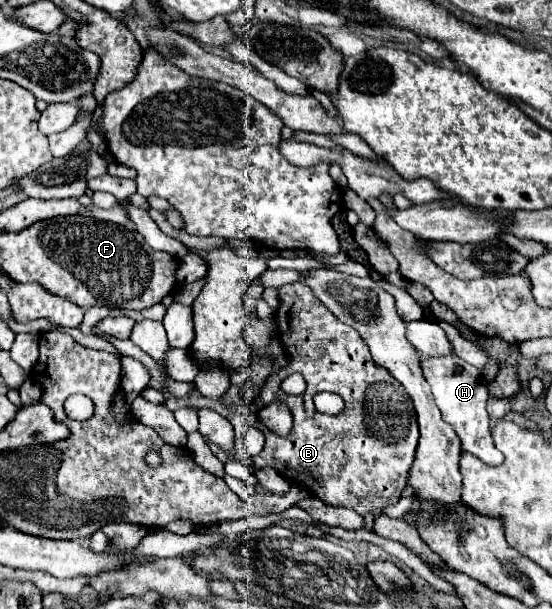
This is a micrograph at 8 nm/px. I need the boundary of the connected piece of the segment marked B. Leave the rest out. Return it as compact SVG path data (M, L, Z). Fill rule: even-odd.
M294 282L294 284L284 284L278 288L278 298L280 298L280 306L274 312L276 324L278 324L278 336L282 340L282 346L290 358L288 370L290 372L300 372L306 378L306 392L300 396L288 396L286 392L282 392L280 382L284 380L284 370L276 372L274 376L270 376L264 386L260 388L258 398L252 404L264 406L270 404L274 400L286 402L290 406L290 412L294 416L294 424L292 430L286 438L274 434L272 430L264 428L258 422L258 410L252 408L250 414L250 424L258 430L262 430L262 434L266 436L266 444L264 450L258 456L242 456L240 462L246 464L248 468L274 468L282 478L286 478L286 482L290 486L298 486L304 488L310 496L320 498L322 502L334 506L334 508L348 508L358 512L360 516L364 514L378 514L382 508L392 506L400 500L402 490L404 490L404 482L406 482L406 472L410 470L410 464L414 460L414 450L418 444L418 424L416 424L416 412L412 408L412 400L408 396L408 392L404 390L404 386L392 378L392 374L378 366L372 360L372 354L368 350L368 344L360 338L360 334L342 324L320 300L318 296L312 292L312 288L304 282ZM318 390L330 390L342 396L344 400L344 410L338 416L326 416L320 414L314 408L312 396Z

